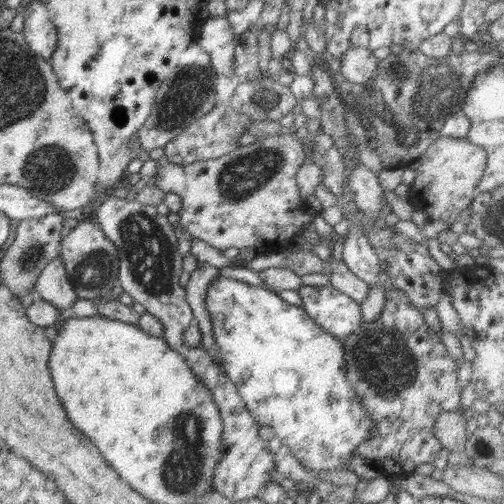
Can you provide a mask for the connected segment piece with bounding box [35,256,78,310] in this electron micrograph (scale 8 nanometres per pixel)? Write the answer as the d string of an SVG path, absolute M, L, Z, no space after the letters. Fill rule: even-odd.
M59 256L46 265L37 278L35 287L41 300L53 304L58 310L70 308L78 297Z

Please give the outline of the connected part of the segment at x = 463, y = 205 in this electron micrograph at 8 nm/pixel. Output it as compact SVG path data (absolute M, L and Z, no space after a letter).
M439 137L430 144L430 148L418 158L417 162L416 177L408 191L410 204L414 210L426 214L429 220L447 222L451 226L459 219L460 213L468 209L474 201L477 184L486 170L486 152L466 140Z

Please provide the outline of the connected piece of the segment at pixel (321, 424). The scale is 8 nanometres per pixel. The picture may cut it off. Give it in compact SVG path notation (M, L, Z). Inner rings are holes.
M218 276L205 292L205 307L218 344L222 371L234 383L245 407L259 425L271 426L275 436L292 451L298 462L310 471L347 470L353 452L373 431L373 418L356 400L356 392L345 375L342 339L326 332L308 313L284 301L278 292L248 285L243 281Z

